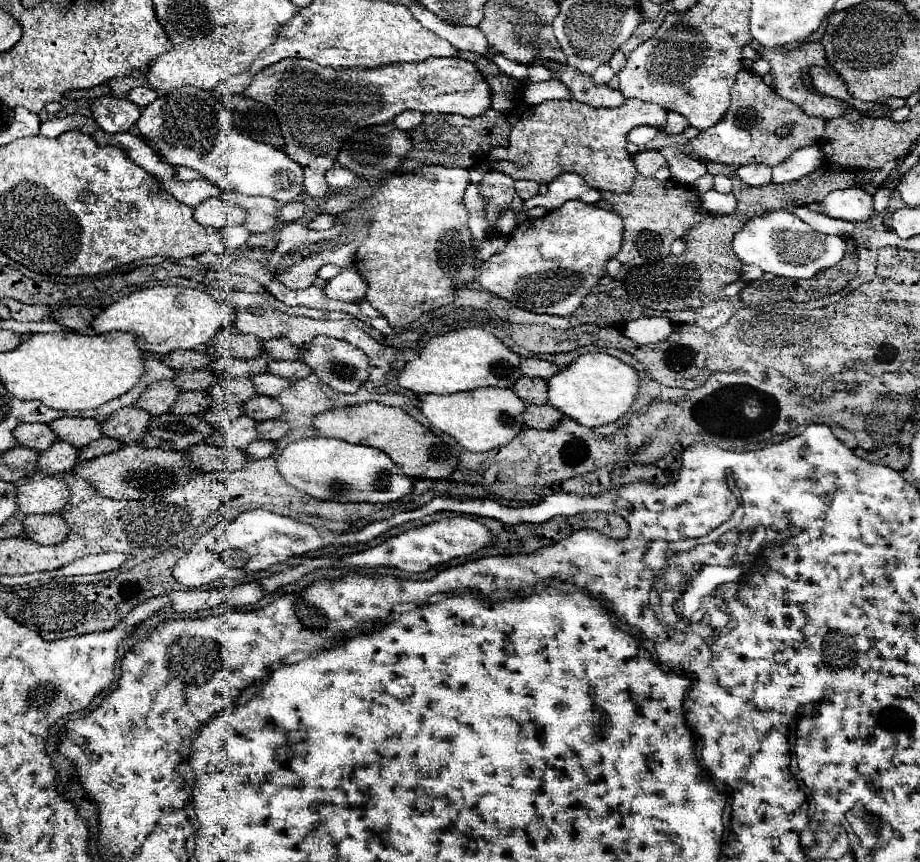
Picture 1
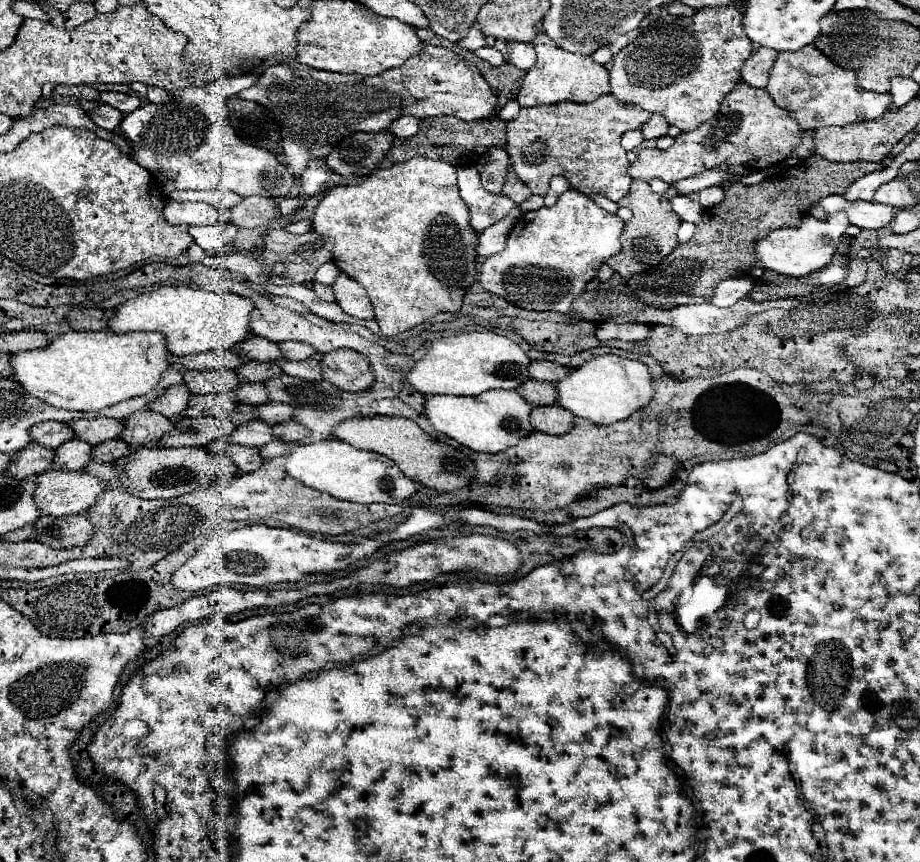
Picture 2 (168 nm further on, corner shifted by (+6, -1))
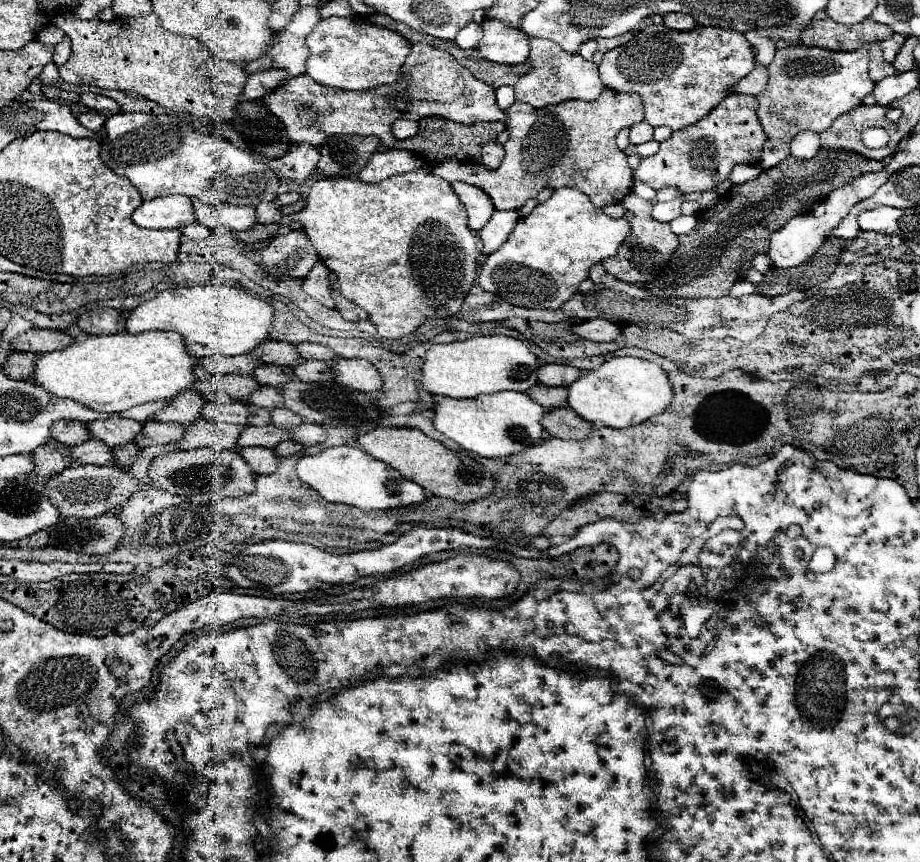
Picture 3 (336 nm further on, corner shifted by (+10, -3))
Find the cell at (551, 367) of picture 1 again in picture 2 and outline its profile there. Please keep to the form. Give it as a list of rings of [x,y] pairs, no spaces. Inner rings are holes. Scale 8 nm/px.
[[[531,362],[529,364],[529,378],[543,380],[543,382],[559,382],[561,378],[569,376],[569,368],[555,364],[555,362]]]

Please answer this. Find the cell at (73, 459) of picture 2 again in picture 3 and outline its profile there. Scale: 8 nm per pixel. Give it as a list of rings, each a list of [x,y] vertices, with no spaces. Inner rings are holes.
[[[91,438],[85,444],[73,446],[71,452],[73,452],[73,464],[97,464],[97,466],[113,464],[113,450],[97,438]]]

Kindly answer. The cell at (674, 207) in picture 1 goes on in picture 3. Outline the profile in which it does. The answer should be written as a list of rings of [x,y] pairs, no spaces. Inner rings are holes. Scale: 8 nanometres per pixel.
[[[629,194],[623,202],[621,202],[629,212],[633,212],[635,216],[631,218],[633,222],[633,230],[631,236],[625,238],[625,242],[621,244],[617,256],[603,260],[603,266],[609,274],[613,274],[615,278],[627,282],[627,284],[645,284],[655,280],[655,276],[659,274],[659,270],[663,268],[663,264],[671,258],[671,254],[677,248],[677,236],[671,232],[671,226],[667,222],[657,222],[651,218],[651,202],[637,198],[635,194]]]

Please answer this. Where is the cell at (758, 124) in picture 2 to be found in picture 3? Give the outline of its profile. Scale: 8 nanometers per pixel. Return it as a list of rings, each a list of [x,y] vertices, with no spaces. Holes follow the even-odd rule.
[[[729,94],[697,124],[675,130],[669,140],[663,140],[657,154],[641,158],[641,164],[633,176],[647,182],[653,190],[671,186],[683,196],[691,192],[707,192],[727,180],[735,164],[759,164],[763,144],[765,132],[757,120],[755,96]]]

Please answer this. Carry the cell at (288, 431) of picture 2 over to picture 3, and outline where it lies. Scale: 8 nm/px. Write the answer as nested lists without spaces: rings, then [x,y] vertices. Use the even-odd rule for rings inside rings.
[[[301,426],[297,430],[293,430],[291,440],[297,440],[303,446],[315,446],[327,440],[327,434],[321,426]]]

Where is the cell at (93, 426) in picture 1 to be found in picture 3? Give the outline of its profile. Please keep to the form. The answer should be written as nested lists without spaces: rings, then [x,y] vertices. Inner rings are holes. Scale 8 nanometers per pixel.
[[[113,416],[113,418],[103,418],[103,420],[91,422],[89,430],[91,430],[93,438],[99,438],[113,448],[113,446],[123,446],[123,444],[133,442],[141,434],[143,424],[137,420]]]

